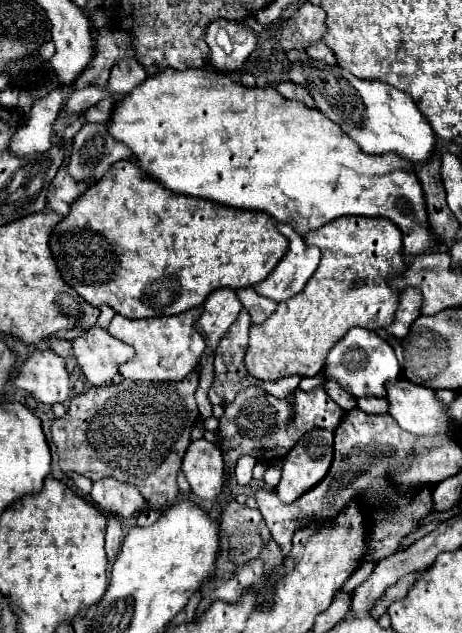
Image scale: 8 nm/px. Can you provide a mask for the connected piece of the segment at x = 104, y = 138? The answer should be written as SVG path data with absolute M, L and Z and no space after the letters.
M87 122L73 138L73 152L67 172L75 180L99 180L111 164L127 158L131 158L131 150L125 148L125 144L113 140L107 124Z

